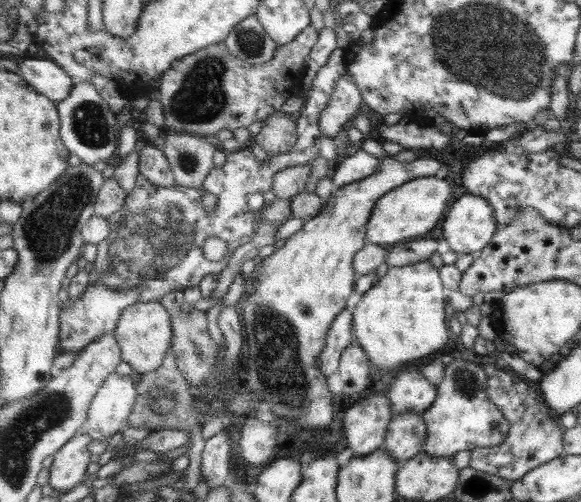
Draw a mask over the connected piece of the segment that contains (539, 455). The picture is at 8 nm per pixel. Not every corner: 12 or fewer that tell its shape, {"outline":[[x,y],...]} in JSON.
{"outline":[[498,370],[488,400],[506,419],[468,467],[510,482],[562,455],[535,384]]}

